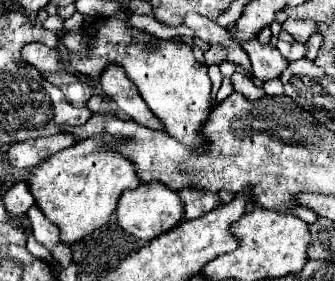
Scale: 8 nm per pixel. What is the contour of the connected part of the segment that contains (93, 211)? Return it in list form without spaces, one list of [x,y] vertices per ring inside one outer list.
[[[93,136],[79,140],[75,146],[61,150],[43,164],[31,168],[27,182],[35,204],[61,228],[61,240],[65,244],[77,242],[85,234],[107,224],[117,208],[121,192],[141,184],[135,164],[115,148],[119,144],[123,144],[123,136]]]

